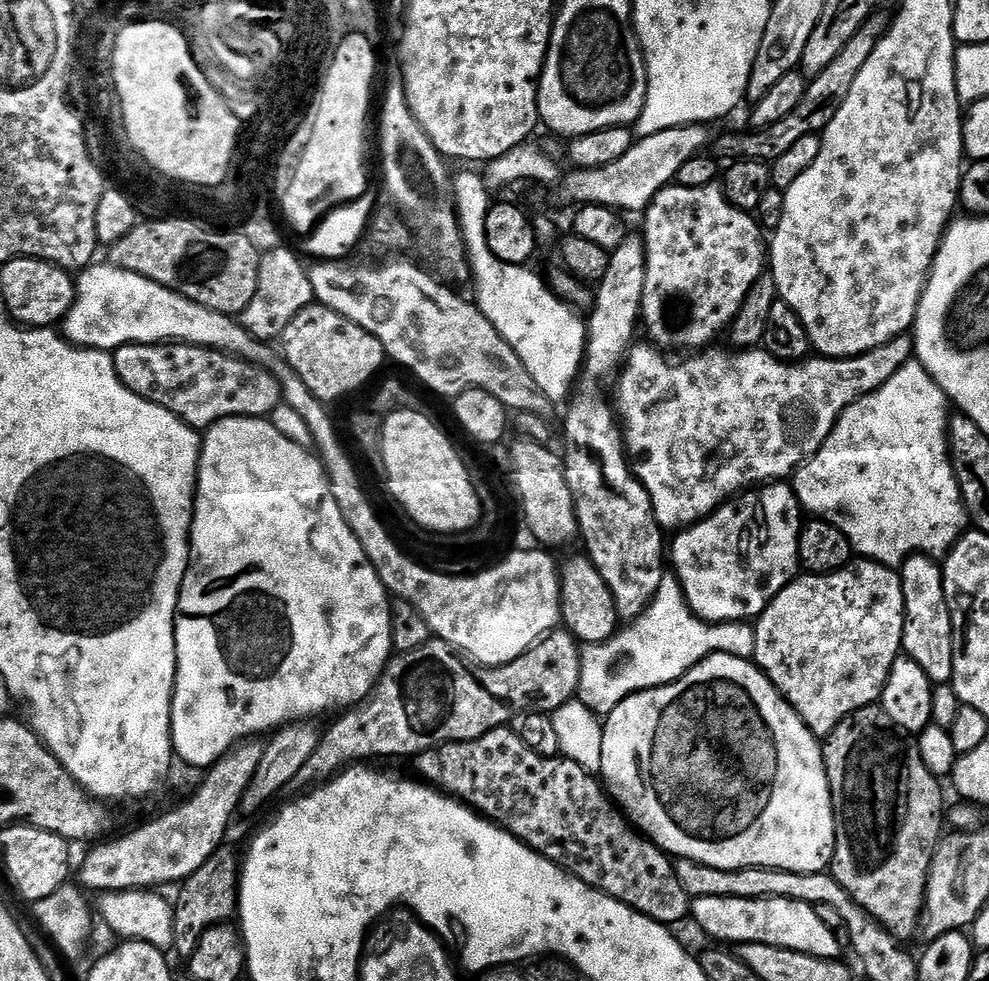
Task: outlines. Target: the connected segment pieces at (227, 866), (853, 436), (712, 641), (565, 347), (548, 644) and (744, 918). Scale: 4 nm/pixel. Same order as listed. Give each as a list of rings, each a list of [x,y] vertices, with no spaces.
[[[230,844],[221,845],[201,869],[183,881],[180,890],[180,901],[176,900],[174,904],[174,952],[181,958],[187,958],[194,954],[206,930],[210,930],[216,924],[231,921],[237,915],[240,894],[239,853],[236,854]]]
[[[913,358],[907,364],[902,365],[898,374],[890,378],[878,390],[874,390],[868,396],[856,400],[840,415],[839,422],[834,426],[830,438],[818,450],[818,454],[811,456],[804,464],[796,469],[791,477],[792,489],[796,491],[796,497],[800,500],[800,507],[805,513],[813,517],[833,524],[850,541],[853,549],[861,557],[874,560],[878,564],[884,564],[887,568],[899,569],[909,556],[923,554],[933,558],[943,558],[948,555],[948,551],[956,545],[957,540],[964,535],[970,524],[970,517],[967,508],[964,507],[964,495],[960,493],[960,483],[956,477],[956,467],[952,464],[952,454],[950,451],[950,401],[947,393],[942,390],[936,379],[920,365],[919,360]]]
[[[672,574],[664,575],[662,586],[648,610],[617,632],[622,636],[626,654],[632,656],[632,664],[640,664],[636,676],[628,672],[628,676],[620,676],[620,680],[660,680],[662,685],[668,680],[673,684],[716,652],[748,658],[756,651],[756,629],[751,623],[707,624],[699,620],[688,606],[680,581]]]
[[[487,250],[473,251],[470,263],[474,285],[476,284],[476,296],[474,295],[476,307],[498,330],[498,334],[506,338],[506,342],[518,354],[524,368],[532,375],[532,380],[540,387],[540,392],[545,398],[549,402],[564,399],[567,401],[573,395],[574,385],[584,366],[584,354],[588,351],[588,326],[585,317],[583,315],[580,317],[566,301],[559,300],[544,285],[543,278],[538,273],[531,272],[531,267],[507,264]]]
[[[556,630],[547,638],[540,641],[536,647],[528,651],[522,658],[518,658],[505,668],[485,668],[476,663],[478,676],[492,688],[498,696],[498,704],[508,710],[510,718],[515,721],[518,714],[531,709],[551,714],[557,708],[568,704],[577,695],[580,680],[581,645],[575,636],[567,630]]]
[[[774,896],[764,899],[702,897],[691,901],[690,912],[693,917],[696,915],[697,922],[716,939],[713,941],[723,942],[728,946],[762,942],[766,946],[798,950],[802,954],[827,960],[835,960],[841,955],[841,937],[828,928],[825,922],[818,918],[815,907],[806,902]]]

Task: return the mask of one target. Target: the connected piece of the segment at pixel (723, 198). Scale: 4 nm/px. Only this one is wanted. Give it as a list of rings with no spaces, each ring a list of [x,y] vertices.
[[[719,183],[707,184],[701,188],[687,188],[681,184],[666,187],[648,205],[646,211],[643,213],[642,219],[644,219],[644,229],[642,229],[644,248],[648,251],[646,290],[644,291],[644,306],[642,309],[642,324],[643,327],[648,327],[649,337],[647,336],[647,339],[661,350],[681,348],[684,351],[681,353],[684,354],[699,353],[701,350],[707,349],[713,342],[719,341],[716,339],[723,332],[725,335],[731,329],[732,324],[736,321],[736,316],[742,310],[752,288],[760,281],[760,277],[765,275],[766,269],[770,264],[770,248],[766,243],[765,229],[753,213],[738,210],[729,202],[727,191]]]

